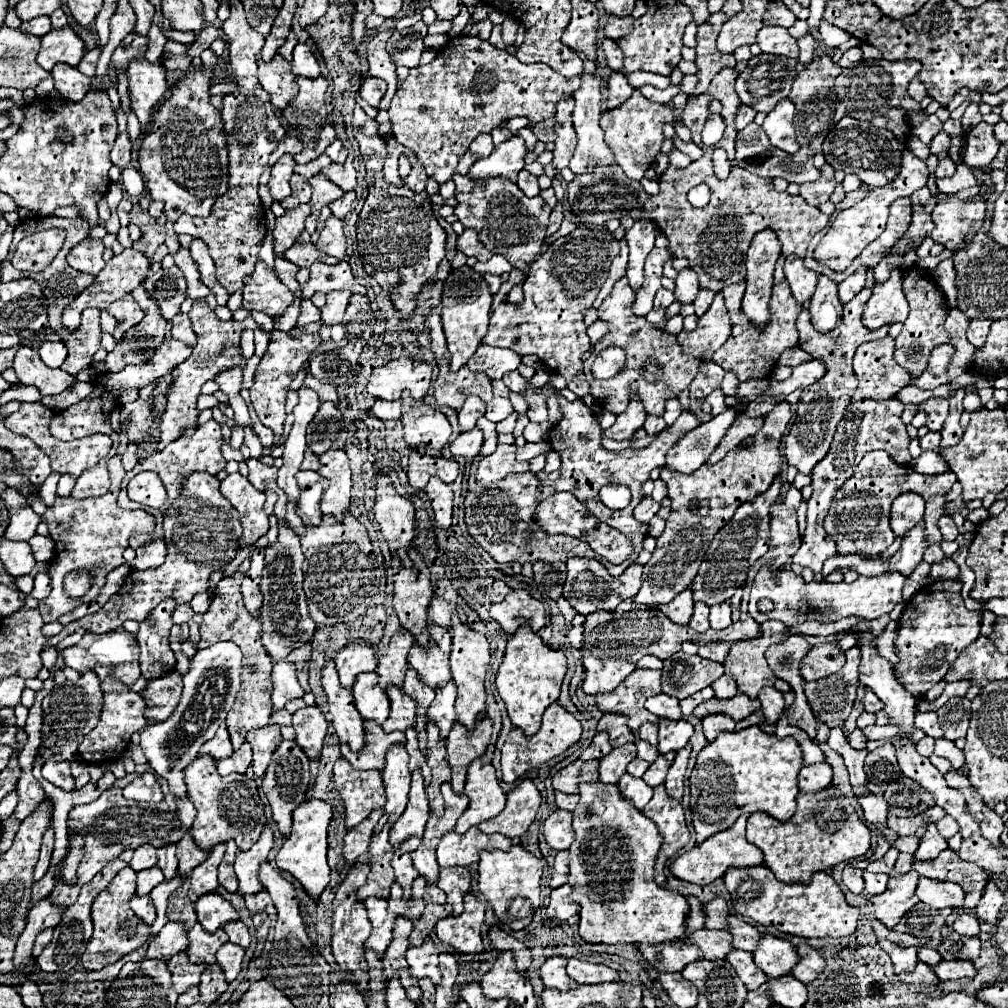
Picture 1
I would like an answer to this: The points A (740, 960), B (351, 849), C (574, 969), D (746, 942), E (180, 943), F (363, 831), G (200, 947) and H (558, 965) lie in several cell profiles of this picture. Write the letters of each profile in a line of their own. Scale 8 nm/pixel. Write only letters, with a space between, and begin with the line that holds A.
A
B F
C
D
E
G
H

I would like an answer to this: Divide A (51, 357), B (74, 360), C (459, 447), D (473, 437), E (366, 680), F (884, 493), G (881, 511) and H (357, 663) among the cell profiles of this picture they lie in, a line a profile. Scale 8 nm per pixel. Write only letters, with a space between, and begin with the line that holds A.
A
B
C D
E
F G
H

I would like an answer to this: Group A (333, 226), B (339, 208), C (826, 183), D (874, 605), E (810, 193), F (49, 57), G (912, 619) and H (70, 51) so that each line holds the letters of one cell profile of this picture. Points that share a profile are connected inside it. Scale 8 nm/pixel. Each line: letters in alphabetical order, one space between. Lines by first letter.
A
B
C E
D
F H
G

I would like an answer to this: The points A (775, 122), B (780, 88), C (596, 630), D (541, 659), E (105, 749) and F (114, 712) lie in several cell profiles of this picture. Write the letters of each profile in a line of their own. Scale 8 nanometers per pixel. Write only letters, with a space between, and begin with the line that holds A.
A
B
C
D
E F

